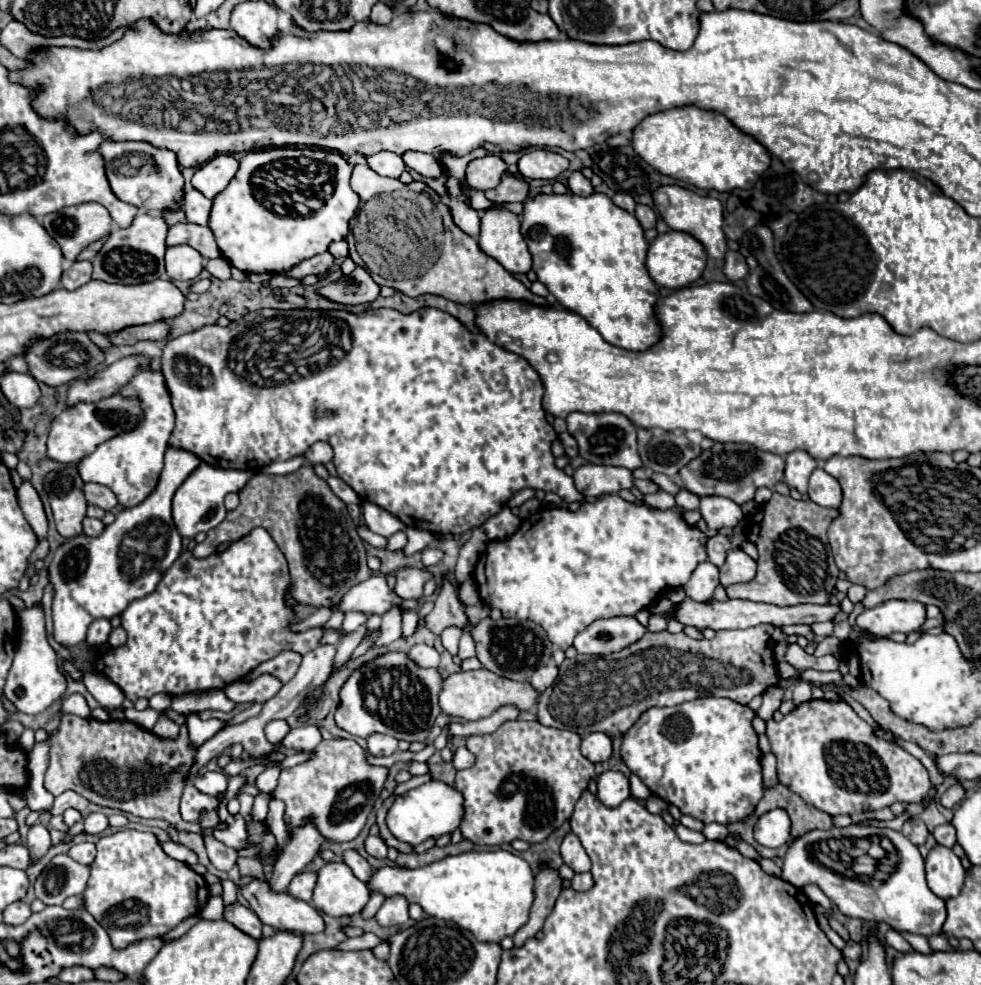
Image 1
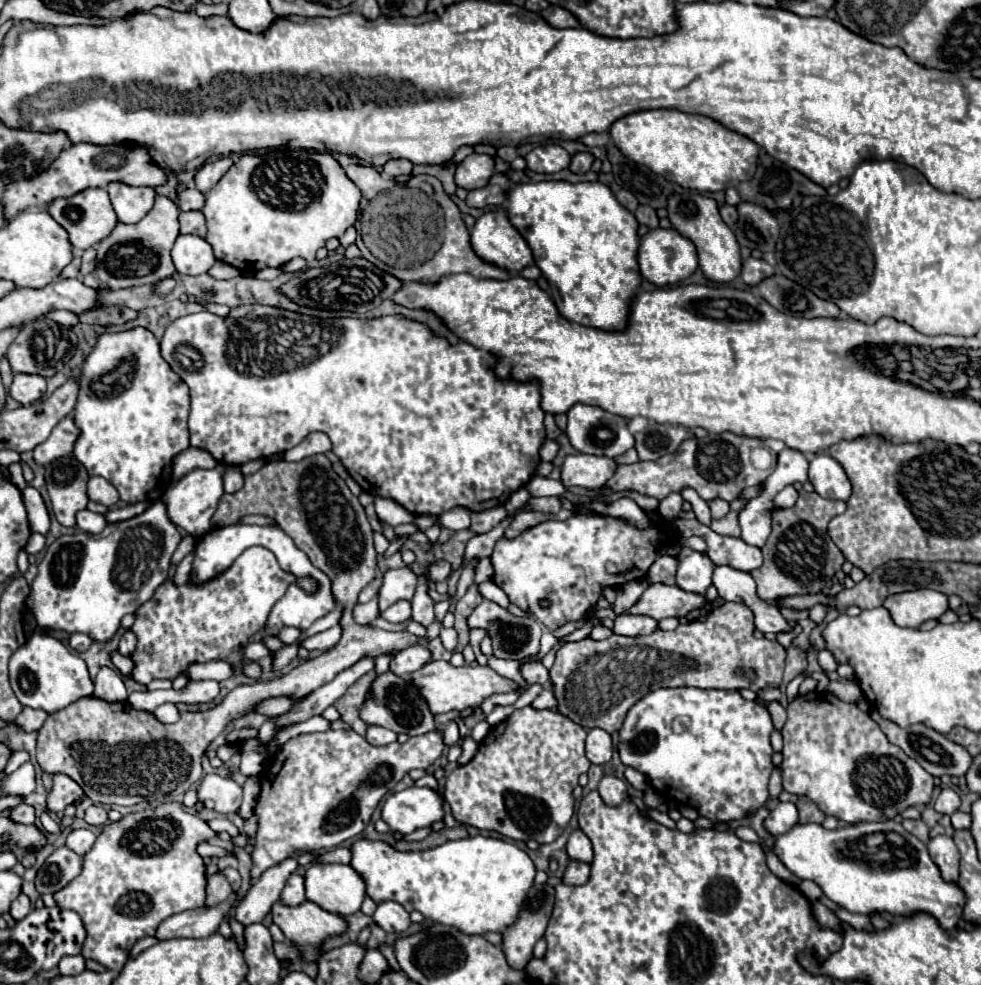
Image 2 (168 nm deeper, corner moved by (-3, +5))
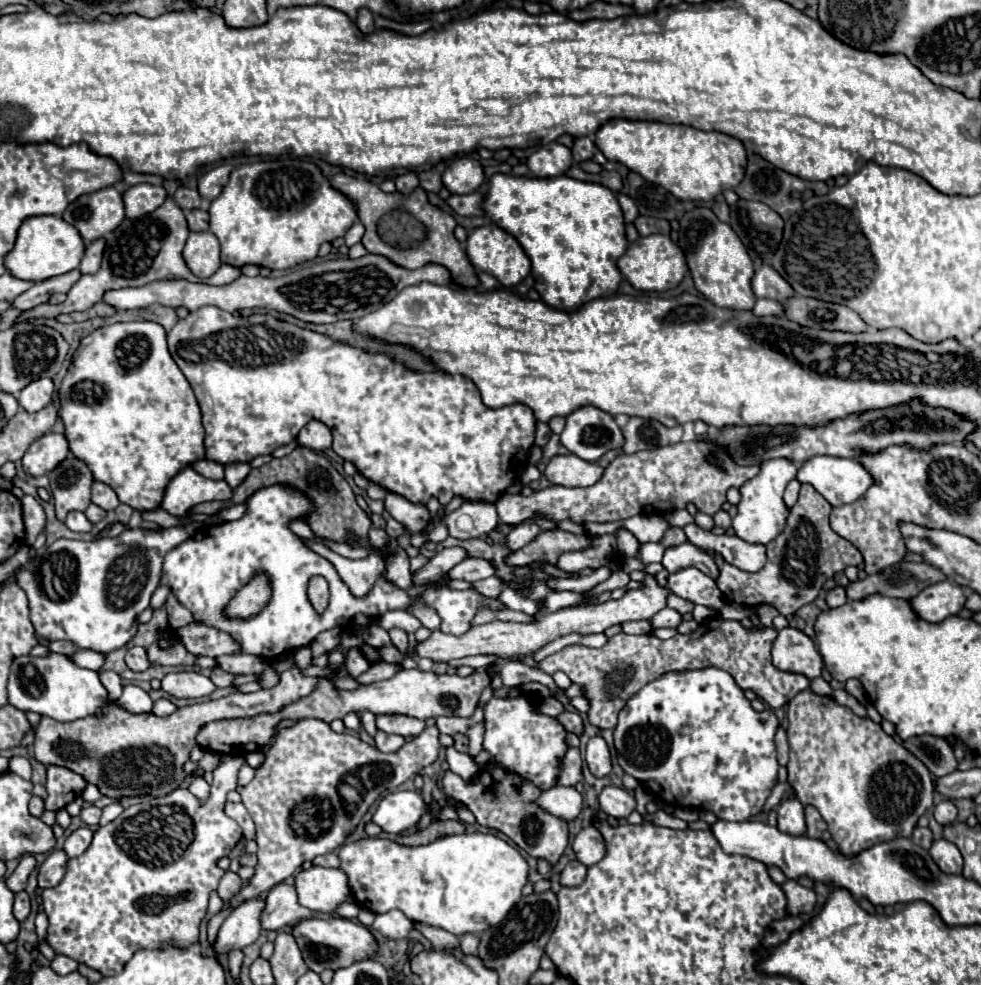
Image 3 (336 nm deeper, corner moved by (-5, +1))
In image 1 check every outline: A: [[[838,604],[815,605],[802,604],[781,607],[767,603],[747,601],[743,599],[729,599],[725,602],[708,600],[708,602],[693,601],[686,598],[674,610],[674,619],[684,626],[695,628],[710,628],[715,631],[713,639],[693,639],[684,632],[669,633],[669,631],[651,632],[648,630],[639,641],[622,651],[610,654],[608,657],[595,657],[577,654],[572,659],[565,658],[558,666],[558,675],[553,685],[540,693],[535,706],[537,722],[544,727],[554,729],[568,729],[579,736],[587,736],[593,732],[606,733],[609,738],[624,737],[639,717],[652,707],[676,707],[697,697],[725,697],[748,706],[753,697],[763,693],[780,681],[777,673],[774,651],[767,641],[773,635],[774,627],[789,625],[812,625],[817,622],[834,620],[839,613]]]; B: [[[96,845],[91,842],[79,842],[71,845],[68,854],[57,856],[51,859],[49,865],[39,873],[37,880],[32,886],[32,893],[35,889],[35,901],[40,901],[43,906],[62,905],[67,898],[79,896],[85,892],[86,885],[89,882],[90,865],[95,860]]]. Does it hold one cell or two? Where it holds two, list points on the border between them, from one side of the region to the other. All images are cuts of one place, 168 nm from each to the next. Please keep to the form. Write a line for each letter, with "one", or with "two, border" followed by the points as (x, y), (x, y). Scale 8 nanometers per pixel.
A: two, border (774, 626), (772, 624), (759, 623), (746, 628), (720, 629), (715, 632)
B: two, border (67, 854), (74, 860), (89, 866)

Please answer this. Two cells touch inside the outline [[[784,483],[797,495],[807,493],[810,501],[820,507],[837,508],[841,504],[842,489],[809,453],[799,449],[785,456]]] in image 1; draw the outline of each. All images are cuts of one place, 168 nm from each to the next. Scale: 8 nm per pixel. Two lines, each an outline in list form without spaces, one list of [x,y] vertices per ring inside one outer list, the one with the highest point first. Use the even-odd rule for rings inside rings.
[[[802,449],[789,453],[785,458],[784,483],[795,493],[797,489],[797,495],[800,496],[808,491],[809,477],[815,469],[821,467],[821,463]]]
[[[822,467],[815,469],[809,477],[806,493],[810,501],[817,503],[820,507],[837,508],[841,504],[842,489],[839,482]]]

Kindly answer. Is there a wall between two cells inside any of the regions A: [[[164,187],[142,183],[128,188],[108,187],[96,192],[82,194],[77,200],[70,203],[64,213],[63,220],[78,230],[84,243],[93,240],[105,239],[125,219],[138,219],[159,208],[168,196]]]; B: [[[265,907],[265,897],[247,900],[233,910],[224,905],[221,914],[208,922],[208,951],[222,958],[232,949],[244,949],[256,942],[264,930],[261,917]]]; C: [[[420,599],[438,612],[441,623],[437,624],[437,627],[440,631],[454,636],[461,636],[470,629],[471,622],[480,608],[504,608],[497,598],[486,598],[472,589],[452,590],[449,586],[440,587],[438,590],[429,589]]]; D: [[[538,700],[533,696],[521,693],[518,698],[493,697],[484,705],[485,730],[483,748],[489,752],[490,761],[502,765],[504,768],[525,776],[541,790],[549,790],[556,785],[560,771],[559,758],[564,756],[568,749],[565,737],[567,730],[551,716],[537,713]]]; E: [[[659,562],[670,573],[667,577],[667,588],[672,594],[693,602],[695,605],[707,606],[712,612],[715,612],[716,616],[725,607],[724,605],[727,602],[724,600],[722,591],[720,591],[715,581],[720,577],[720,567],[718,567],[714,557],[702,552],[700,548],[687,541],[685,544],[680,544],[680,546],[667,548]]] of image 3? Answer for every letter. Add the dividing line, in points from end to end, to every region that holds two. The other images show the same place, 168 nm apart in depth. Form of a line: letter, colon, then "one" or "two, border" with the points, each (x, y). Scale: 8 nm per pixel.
A: two, border (121, 190), (120, 194), (125, 217)
B: two, border (232, 910), (222, 921), (217, 931), (212, 952)
C: one
D: one
E: two, border (670, 573), (684, 567), (693, 566), (714, 580)

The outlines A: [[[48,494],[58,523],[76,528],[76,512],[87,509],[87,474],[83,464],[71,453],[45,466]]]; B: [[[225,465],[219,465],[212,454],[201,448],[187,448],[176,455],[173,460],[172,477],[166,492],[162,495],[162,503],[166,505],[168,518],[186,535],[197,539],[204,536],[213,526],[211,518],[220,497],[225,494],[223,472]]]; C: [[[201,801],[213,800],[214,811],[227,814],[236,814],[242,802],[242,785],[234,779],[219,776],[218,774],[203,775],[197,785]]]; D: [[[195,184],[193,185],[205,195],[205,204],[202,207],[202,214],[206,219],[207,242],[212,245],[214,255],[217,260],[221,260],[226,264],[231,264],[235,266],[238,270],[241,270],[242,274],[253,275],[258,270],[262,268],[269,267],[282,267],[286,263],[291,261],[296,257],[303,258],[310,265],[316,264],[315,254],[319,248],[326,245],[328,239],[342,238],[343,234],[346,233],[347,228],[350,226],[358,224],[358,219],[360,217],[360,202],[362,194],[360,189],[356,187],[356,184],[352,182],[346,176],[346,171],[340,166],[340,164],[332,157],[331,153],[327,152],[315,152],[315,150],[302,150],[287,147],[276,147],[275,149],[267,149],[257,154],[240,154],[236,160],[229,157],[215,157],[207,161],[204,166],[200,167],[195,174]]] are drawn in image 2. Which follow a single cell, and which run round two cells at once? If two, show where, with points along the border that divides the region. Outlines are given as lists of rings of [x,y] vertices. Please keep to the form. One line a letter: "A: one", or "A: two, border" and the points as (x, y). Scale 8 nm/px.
A: one
B: two, border (218, 465), (209, 469), (191, 469), (173, 481)
C: one
D: two, border (234, 160), (220, 178), (205, 195)

